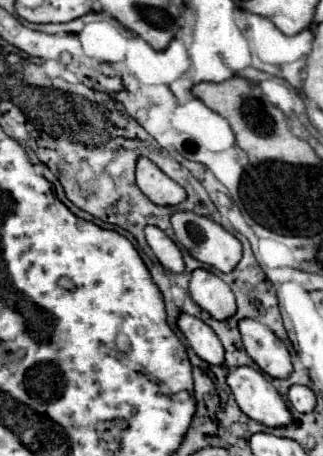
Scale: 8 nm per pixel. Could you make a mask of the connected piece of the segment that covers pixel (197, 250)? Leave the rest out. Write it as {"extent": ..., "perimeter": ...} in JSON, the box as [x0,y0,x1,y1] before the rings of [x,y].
{"extent":[172,212,242,272],"perimeter":[[[178,212],[172,216],[172,228],[176,238],[182,242],[182,246],[202,264],[208,264],[220,272],[232,272],[242,256],[242,244],[236,236],[232,236],[228,230],[224,230],[220,224],[216,224],[210,218],[198,216],[194,212]]]}

